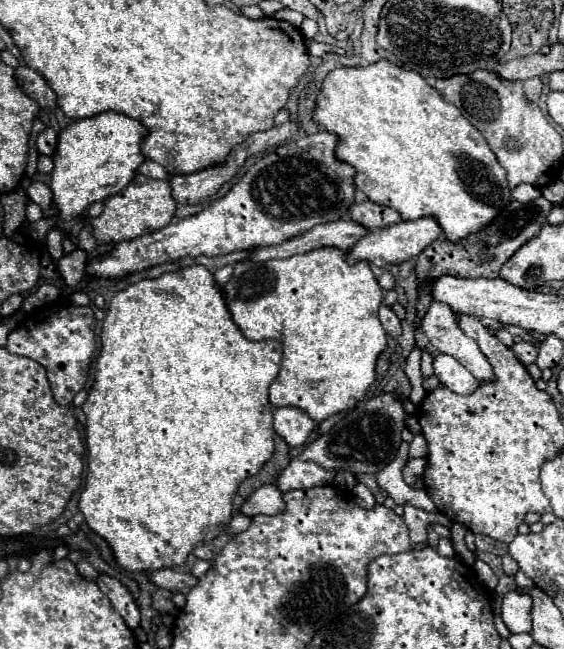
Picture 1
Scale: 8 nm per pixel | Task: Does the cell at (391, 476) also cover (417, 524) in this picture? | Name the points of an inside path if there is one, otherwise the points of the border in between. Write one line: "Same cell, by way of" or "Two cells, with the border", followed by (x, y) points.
Two cells, with the border (403, 506), (413, 505), (413, 507), (418, 507), (419, 509), (423, 509), (423, 511), (428, 511), (429, 513), (432, 513), (437, 510)

